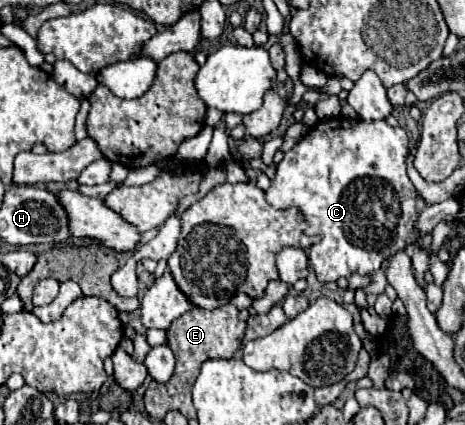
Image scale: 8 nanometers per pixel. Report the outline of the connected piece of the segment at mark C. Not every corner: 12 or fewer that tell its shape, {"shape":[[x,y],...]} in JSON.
{"shape":[[318,122],[266,200],[298,208],[320,282],[406,250],[408,136]]}

